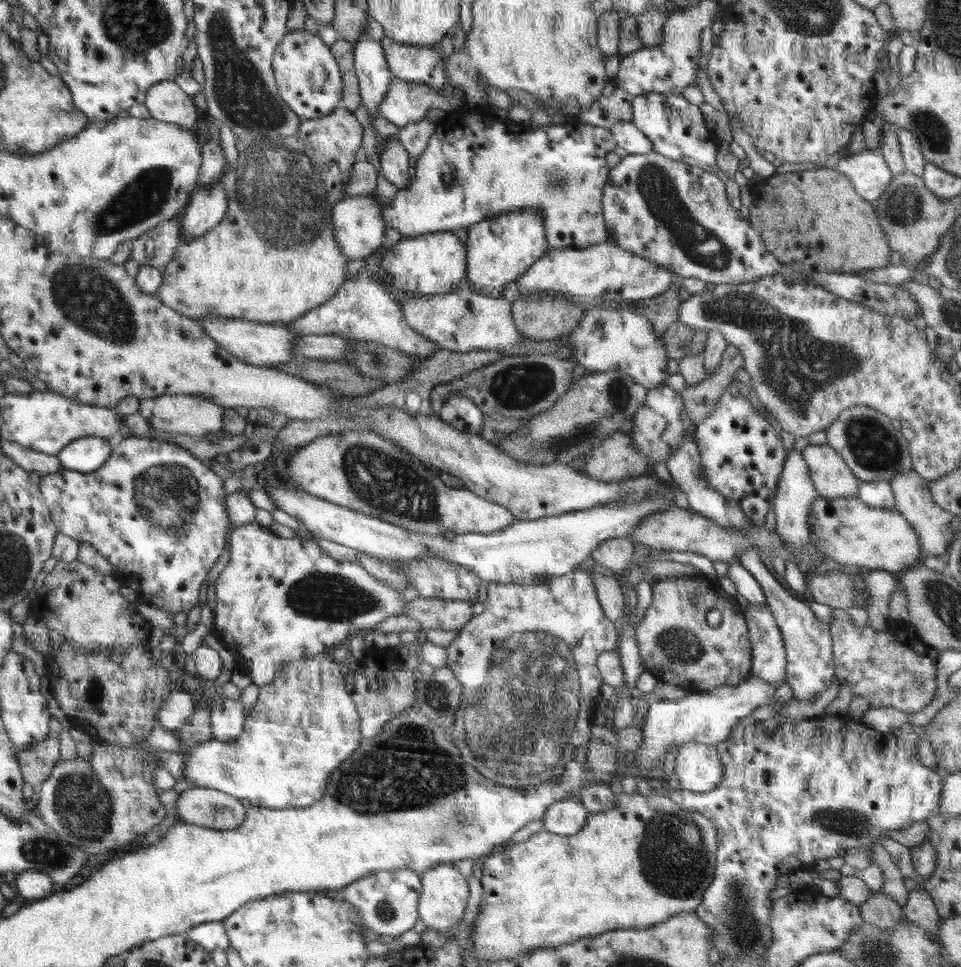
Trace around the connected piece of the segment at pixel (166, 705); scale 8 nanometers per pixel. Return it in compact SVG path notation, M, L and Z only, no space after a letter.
M182 689L173 690L163 702L157 719L166 730L174 732L189 720L194 711L192 695Z

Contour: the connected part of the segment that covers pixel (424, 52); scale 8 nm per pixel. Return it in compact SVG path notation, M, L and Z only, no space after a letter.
M386 36L379 43L383 45L394 78L426 82L434 88L442 88L448 82L442 60L444 54L421 45L397 43Z

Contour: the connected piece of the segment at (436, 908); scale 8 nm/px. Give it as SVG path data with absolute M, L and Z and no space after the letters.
M436 864L420 874L421 892L418 901L419 918L428 928L448 931L464 916L469 897L469 884L456 865Z

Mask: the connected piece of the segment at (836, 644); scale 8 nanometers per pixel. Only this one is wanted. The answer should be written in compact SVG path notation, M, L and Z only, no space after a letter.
M833 609L830 622L835 676L845 680L854 695L863 696L872 707L892 707L904 714L925 708L936 694L935 670L940 651L921 644L908 634L852 625L846 609Z

